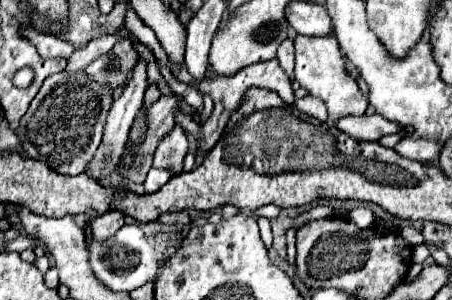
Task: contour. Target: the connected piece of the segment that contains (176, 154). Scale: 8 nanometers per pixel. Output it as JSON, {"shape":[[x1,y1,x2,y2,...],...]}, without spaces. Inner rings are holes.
{"shape":[[176,124,160,142,154,152,156,168,174,168,174,172,182,172,182,160,188,150,188,138,180,124]]}

